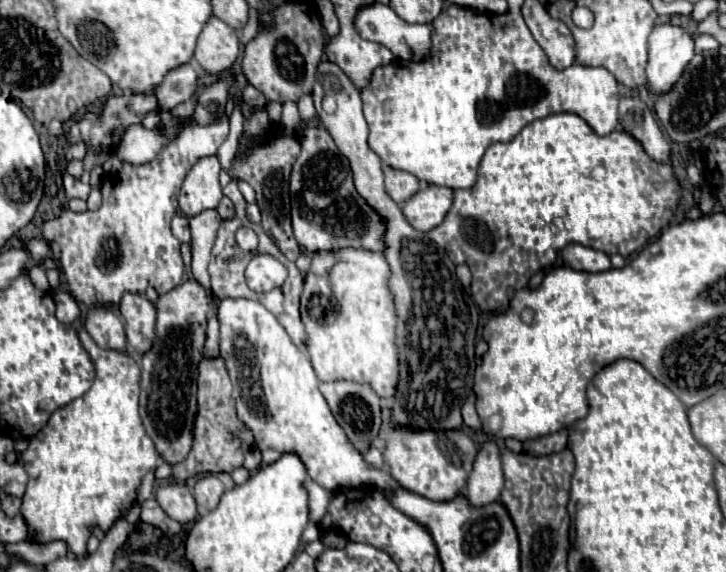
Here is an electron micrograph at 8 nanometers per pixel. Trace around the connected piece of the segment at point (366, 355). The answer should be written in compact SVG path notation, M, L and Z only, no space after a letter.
M344 248L342 252L316 252L312 256L312 266L304 280L302 292L302 322L308 334L308 354L316 376L322 382L332 380L352 380L358 384L368 384L380 398L394 398L398 386L398 346L396 346L396 310L394 300L388 290L390 266L380 252Z

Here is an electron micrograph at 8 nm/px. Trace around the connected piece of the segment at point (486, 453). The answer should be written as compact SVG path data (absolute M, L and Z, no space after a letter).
M484 442L476 454L466 484L466 498L474 506L486 506L500 498L504 484L500 450L496 442Z

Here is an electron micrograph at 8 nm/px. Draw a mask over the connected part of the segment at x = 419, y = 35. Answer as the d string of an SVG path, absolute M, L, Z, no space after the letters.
M372 2L368 6L362 6L356 12L354 18L354 26L358 30L358 34L364 40L376 42L386 46L396 58L400 60L422 60L426 56L430 56L430 32L432 26L430 24L410 24L406 20L402 20L390 6L380 4L380 2Z

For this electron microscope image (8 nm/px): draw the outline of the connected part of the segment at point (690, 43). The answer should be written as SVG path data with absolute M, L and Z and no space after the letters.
M668 22L656 24L650 34L650 60L648 60L648 84L654 94L666 92L678 82L686 64L694 56L694 36Z

